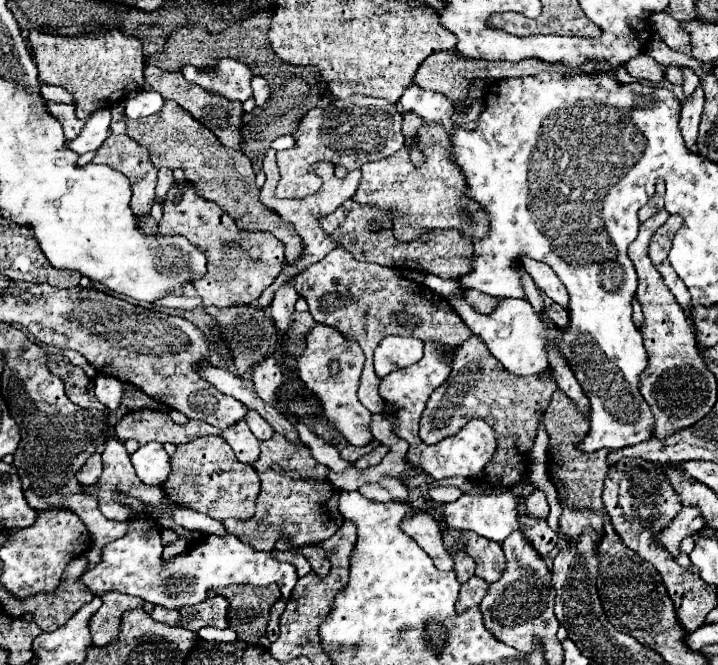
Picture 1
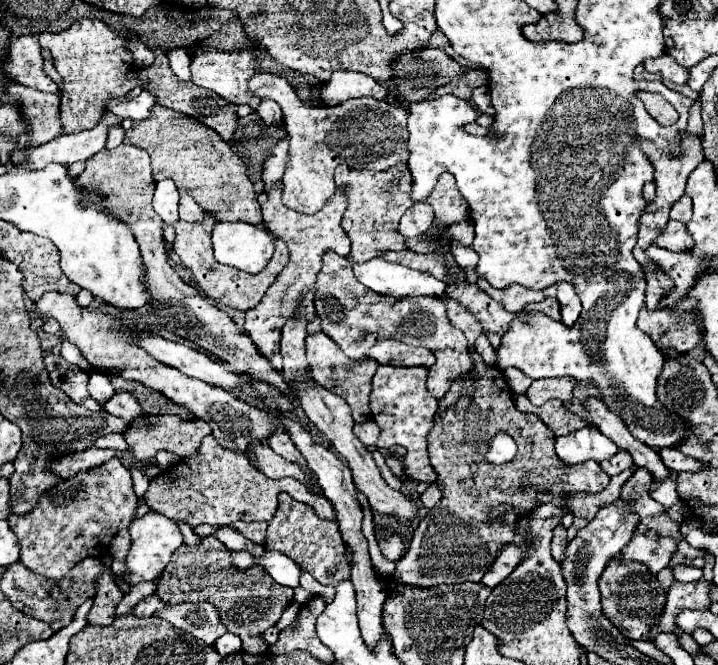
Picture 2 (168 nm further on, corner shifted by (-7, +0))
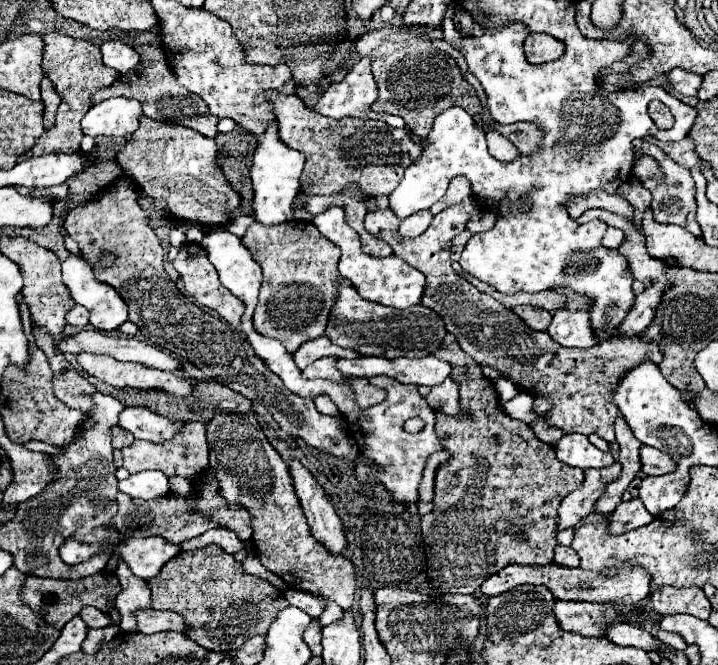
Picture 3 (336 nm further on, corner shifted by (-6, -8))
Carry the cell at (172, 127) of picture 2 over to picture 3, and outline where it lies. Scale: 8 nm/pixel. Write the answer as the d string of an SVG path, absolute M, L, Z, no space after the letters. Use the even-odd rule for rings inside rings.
M140 116L140 128L118 154L120 168L134 178L134 182L150 198L166 200L170 212L182 220L212 226L226 224L234 208L240 206L238 192L234 192L226 182L216 160L218 148L214 140L198 134L196 130L170 122L158 122L146 116Z

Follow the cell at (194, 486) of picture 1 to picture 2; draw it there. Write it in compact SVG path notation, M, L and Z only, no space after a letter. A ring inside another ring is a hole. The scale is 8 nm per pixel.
M209 434L203 438L197 454L181 458L179 464L151 480L145 500L151 510L175 520L185 520L191 526L225 526L235 520L271 520L277 512L279 492L285 492L283 480L267 478L251 466L245 454L223 448L215 436Z

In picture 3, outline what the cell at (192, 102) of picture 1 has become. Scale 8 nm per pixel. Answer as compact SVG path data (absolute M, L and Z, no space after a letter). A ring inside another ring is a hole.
M142 44L142 46L134 46L134 50L140 54L140 62L136 68L132 68L126 74L118 74L116 82L110 88L104 88L100 92L96 92L92 96L92 104L98 104L102 100L108 100L112 96L124 96L124 98L136 98L142 104L142 114L154 120L162 120L162 122L172 122L172 124L180 124L186 128L192 128L196 132L200 132L206 138L216 138L216 124L218 118L210 114L210 110L206 108L204 100L200 96L194 96L192 92L188 92L186 88L182 88L176 80L174 74L170 72L168 64L166 64L166 56L164 50L160 46L154 44Z

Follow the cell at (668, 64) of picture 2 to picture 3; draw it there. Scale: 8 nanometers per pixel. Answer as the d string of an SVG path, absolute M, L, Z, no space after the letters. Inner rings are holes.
M676 68L674 72L668 72L668 80L672 82L672 88L684 96L696 96L702 84L702 76L692 72L682 72Z

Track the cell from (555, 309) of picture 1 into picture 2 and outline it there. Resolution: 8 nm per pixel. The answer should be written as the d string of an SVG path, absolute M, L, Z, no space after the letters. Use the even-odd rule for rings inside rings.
M545 298L543 302L533 304L533 306L527 306L525 310L539 310L539 312L547 314L547 316L553 318L553 320L561 320L561 310L559 310L559 302L557 302L557 298Z

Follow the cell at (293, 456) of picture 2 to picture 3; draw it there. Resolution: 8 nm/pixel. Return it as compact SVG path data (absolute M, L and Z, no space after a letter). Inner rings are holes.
M290 460L290 476L302 504L302 510L308 518L310 534L334 556L340 556L346 548L344 526L334 512L332 504L326 500L324 490L318 486L314 476L302 466L300 460Z

